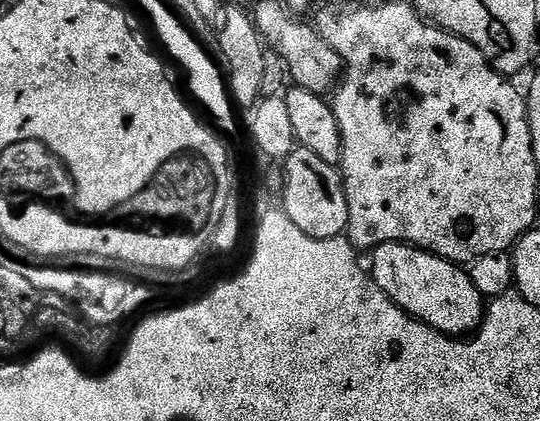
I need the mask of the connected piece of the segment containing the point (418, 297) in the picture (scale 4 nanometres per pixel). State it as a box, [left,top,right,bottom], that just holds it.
[371,241,485,337]

